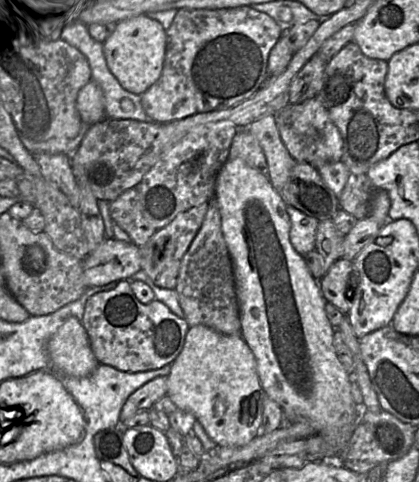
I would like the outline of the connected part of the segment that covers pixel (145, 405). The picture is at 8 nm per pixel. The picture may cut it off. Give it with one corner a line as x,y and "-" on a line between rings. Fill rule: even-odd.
157,377
133,392
120,412
120,424
140,411
150,410
156,401
167,394
167,377

